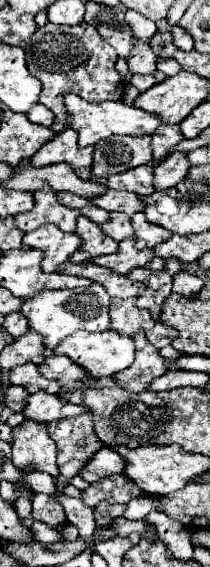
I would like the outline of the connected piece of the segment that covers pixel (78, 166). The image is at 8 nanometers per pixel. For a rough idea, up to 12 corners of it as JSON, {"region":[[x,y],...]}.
{"region":[[66,129],[32,157],[34,167],[68,163],[82,179],[92,175],[92,147],[78,147]]}

